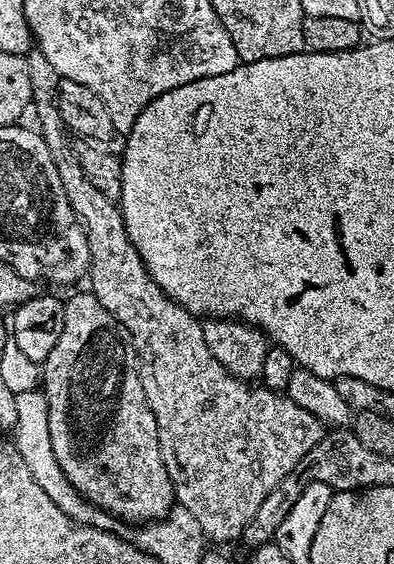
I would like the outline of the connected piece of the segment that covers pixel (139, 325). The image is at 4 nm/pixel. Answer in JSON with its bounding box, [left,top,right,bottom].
[25,50,324,541]

